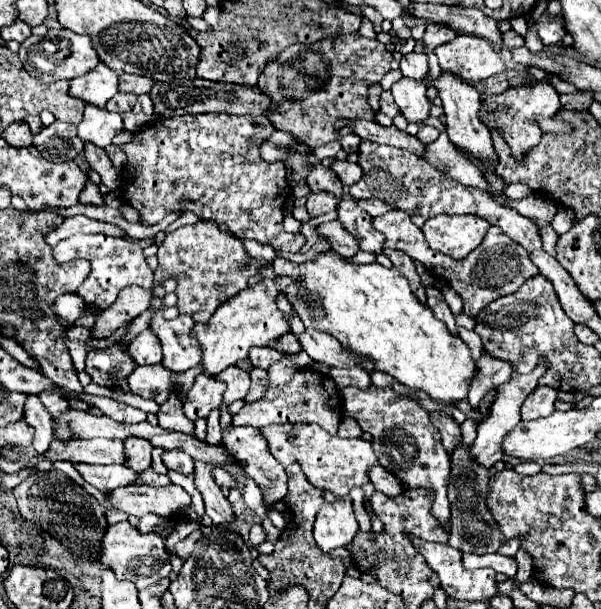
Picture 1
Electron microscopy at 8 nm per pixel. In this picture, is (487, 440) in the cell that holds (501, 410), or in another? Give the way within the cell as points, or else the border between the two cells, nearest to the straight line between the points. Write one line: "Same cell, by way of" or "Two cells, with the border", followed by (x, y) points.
Same cell, by way of (495, 425)

